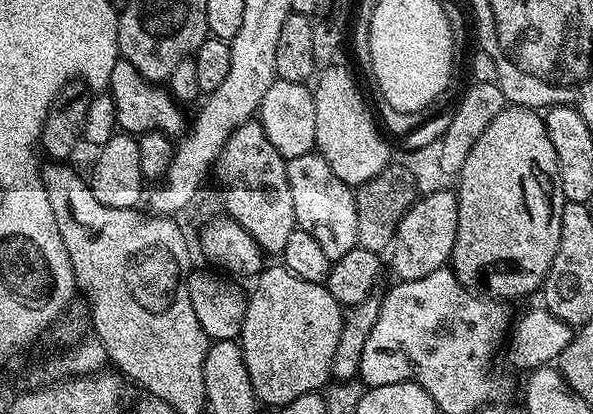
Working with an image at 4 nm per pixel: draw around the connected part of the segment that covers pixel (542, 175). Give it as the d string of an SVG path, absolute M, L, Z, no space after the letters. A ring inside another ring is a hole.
M506 105L505 109L499 112L499 116L495 116L495 120L491 120L491 124L487 124L487 129L484 130L483 136L479 136L479 140L475 140L475 148L471 148L471 153L467 155L467 160L463 160L463 168L456 182L457 231L455 232L451 269L453 275L457 278L458 284L464 286L466 290L473 291L474 295L494 300L525 298L528 294L535 293L536 290L538 293L545 285L545 278L549 274L551 264L555 260L555 252L559 248L561 217L563 216L563 208L566 203L565 197L561 195L555 148L551 145L551 136L547 136L544 117L536 109L527 106Z

